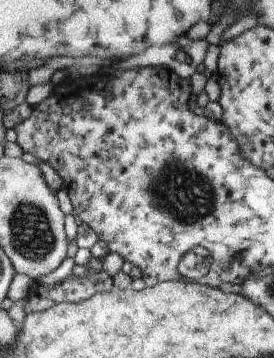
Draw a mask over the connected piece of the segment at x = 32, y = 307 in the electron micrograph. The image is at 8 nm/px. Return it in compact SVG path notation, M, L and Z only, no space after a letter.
M90 273L90 275L82 275L82 277L72 275L56 287L44 287L44 285L36 283L28 301L26 301L26 315L46 311L60 303L86 301L102 291L112 293L114 287L116 287L114 277L110 277L108 273Z

